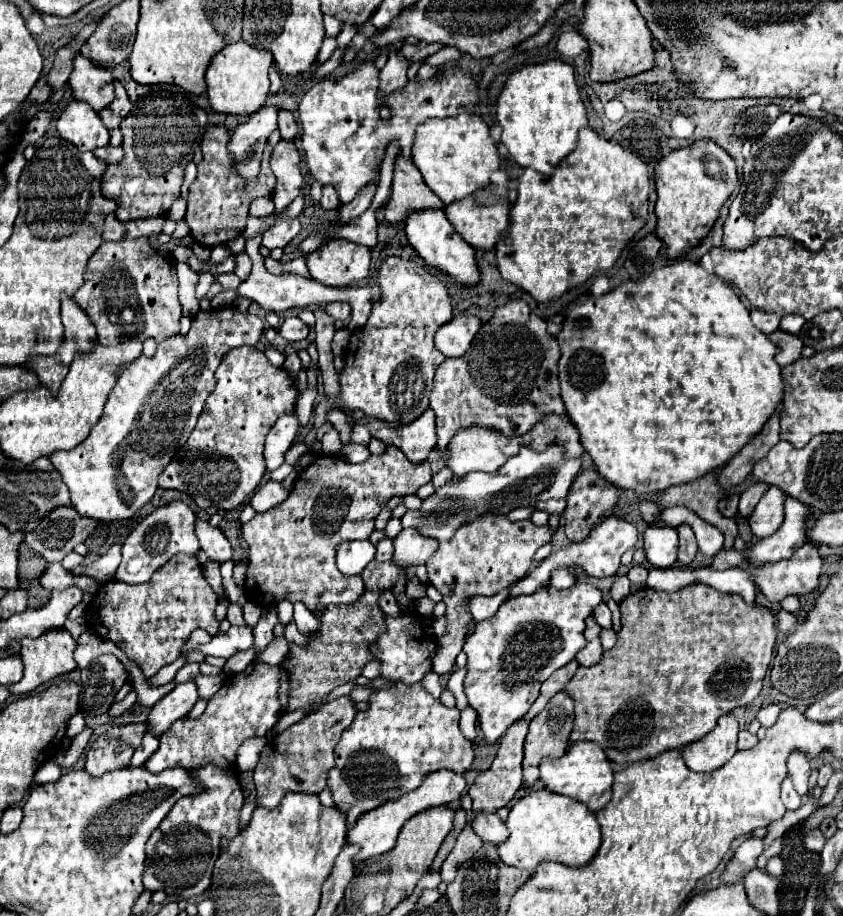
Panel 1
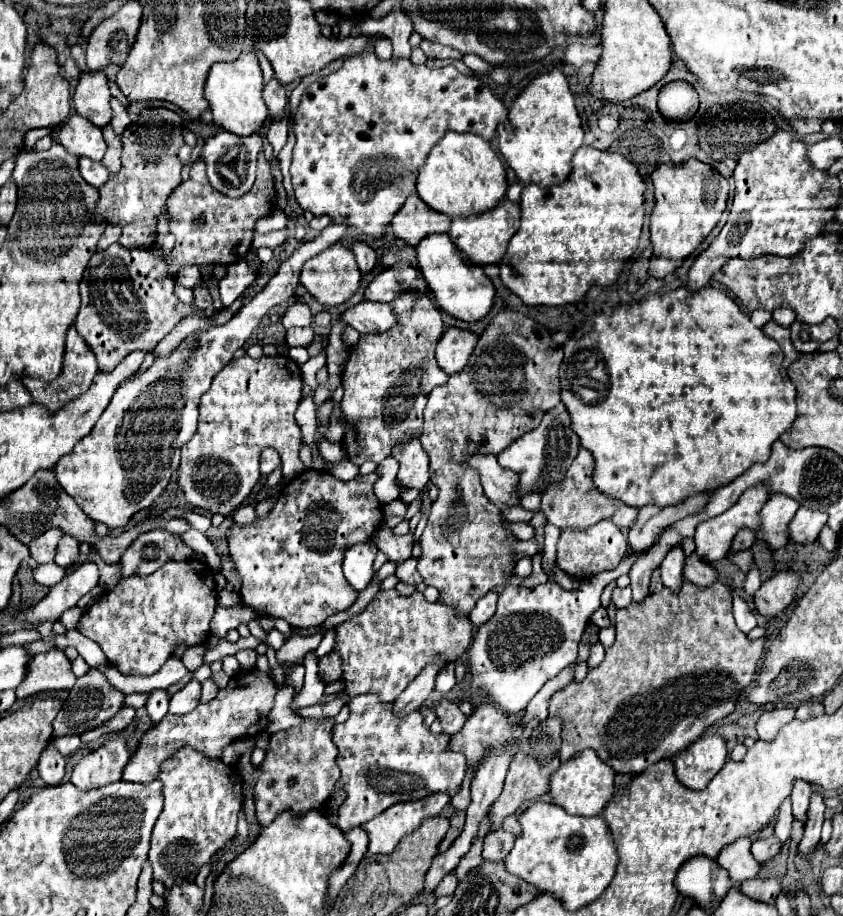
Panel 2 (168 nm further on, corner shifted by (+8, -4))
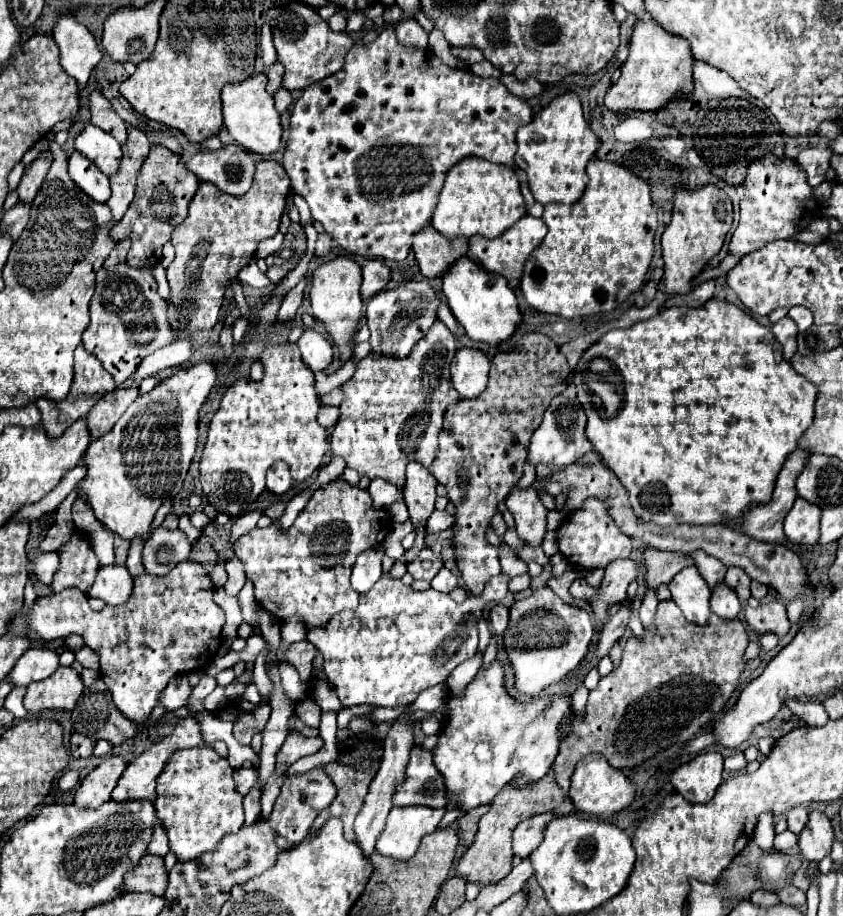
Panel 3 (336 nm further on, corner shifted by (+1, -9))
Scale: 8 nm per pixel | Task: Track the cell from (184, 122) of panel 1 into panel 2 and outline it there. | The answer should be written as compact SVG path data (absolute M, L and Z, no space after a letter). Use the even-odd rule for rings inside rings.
M146 126L146 128L128 128L124 132L124 148L122 148L122 168L120 174L110 176L110 180L100 188L100 200L96 204L96 220L98 222L108 222L108 224L120 224L122 226L122 238L120 244L126 248L150 248L154 244L156 236L156 226L158 226L158 216L164 210L164 204L172 190L182 182L182 160L178 158L178 150L184 146L182 138L182 126L176 126L176 138L172 138L170 128L160 128L160 126Z

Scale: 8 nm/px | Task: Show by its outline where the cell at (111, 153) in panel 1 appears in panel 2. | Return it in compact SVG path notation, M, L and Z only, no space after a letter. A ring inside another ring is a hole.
M79 157L78 167L84 180L95 188L100 188L109 179L109 172L101 162Z

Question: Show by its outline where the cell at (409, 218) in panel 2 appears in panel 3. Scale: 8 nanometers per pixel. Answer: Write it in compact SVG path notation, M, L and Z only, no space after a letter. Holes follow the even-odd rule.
M427 225L415 233L411 247L421 273L427 279L433 279L439 277L439 273L443 273L443 269L447 269L447 265L451 265L455 257L465 255L467 245L467 237L449 239L441 235L433 225Z

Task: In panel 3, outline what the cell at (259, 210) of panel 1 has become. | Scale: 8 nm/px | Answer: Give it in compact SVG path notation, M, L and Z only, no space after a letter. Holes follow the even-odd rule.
M277 233L275 237L269 237L269 239L263 239L259 245L257 245L257 251L255 255L257 257L267 257L271 253L277 253L283 245L283 233Z

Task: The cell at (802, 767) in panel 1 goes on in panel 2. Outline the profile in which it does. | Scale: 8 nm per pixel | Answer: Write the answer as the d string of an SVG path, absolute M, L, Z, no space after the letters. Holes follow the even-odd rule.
M798 780L794 784L794 790L792 790L792 810L794 810L794 818L800 820L802 824L806 824L808 820L808 806L810 806L810 794L812 794L812 786Z

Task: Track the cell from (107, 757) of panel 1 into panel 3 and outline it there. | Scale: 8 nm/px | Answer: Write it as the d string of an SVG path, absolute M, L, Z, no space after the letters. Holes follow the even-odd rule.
M105 757L99 767L95 767L87 777L81 779L75 791L75 805L83 809L95 809L107 803L125 767L127 761L123 757Z

